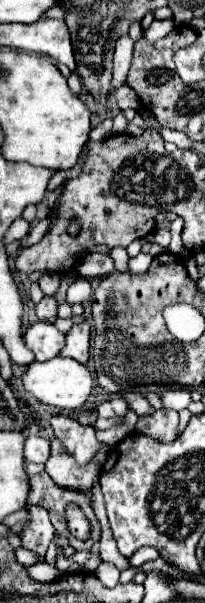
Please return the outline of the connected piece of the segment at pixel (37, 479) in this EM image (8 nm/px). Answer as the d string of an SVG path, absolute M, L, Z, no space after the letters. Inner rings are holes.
M41 472L37 476L33 476L33 490L29 490L29 498L27 498L27 508L29 506L43 506L49 510L51 514L51 522L53 522L53 528L59 530L63 534L63 538L71 538L71 546L75 550L89 550L95 542L99 542L101 538L101 526L95 518L93 509L90 506L89 498L86 493L76 492L61 488L56 485L47 472ZM69 503L78 503L80 508L89 520L91 520L91 526L93 526L93 536L91 540L87 542L81 542L81 540L75 540L65 524L63 524L63 508Z

